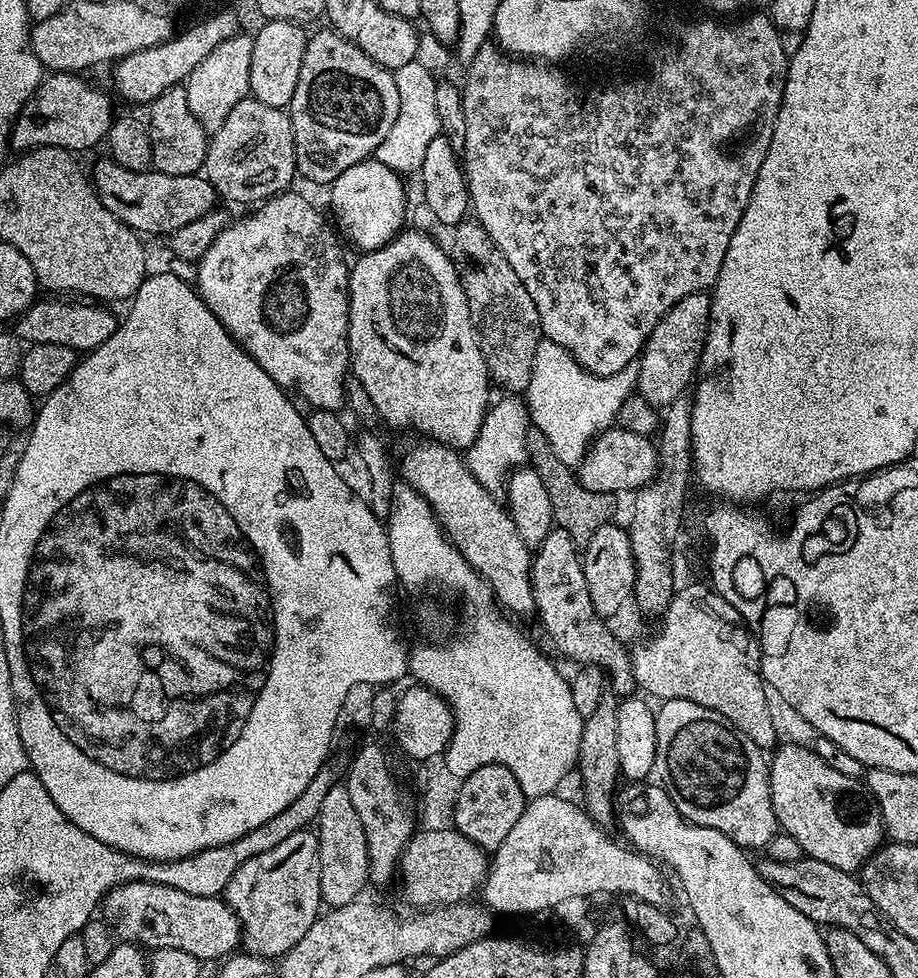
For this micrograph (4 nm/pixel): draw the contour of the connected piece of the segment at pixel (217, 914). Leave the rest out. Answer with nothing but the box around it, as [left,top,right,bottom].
[103,880,241,962]

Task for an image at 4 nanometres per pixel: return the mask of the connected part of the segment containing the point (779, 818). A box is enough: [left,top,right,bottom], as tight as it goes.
[768,743,885,874]

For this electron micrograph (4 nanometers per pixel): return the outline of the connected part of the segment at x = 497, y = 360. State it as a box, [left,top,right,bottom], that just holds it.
[450,218,542,394]

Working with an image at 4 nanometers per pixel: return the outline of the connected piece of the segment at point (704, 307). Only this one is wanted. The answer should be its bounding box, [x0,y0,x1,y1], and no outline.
[636,292,712,410]

